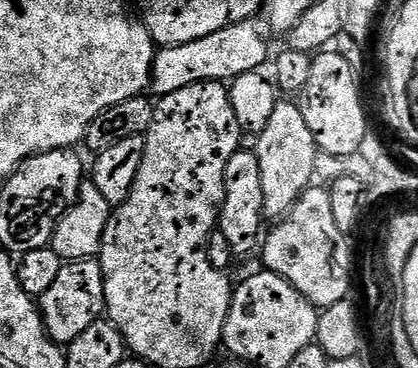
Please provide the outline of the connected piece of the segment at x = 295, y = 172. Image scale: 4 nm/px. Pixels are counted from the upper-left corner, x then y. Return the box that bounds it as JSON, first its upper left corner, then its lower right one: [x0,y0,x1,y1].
[256,99,320,219]

